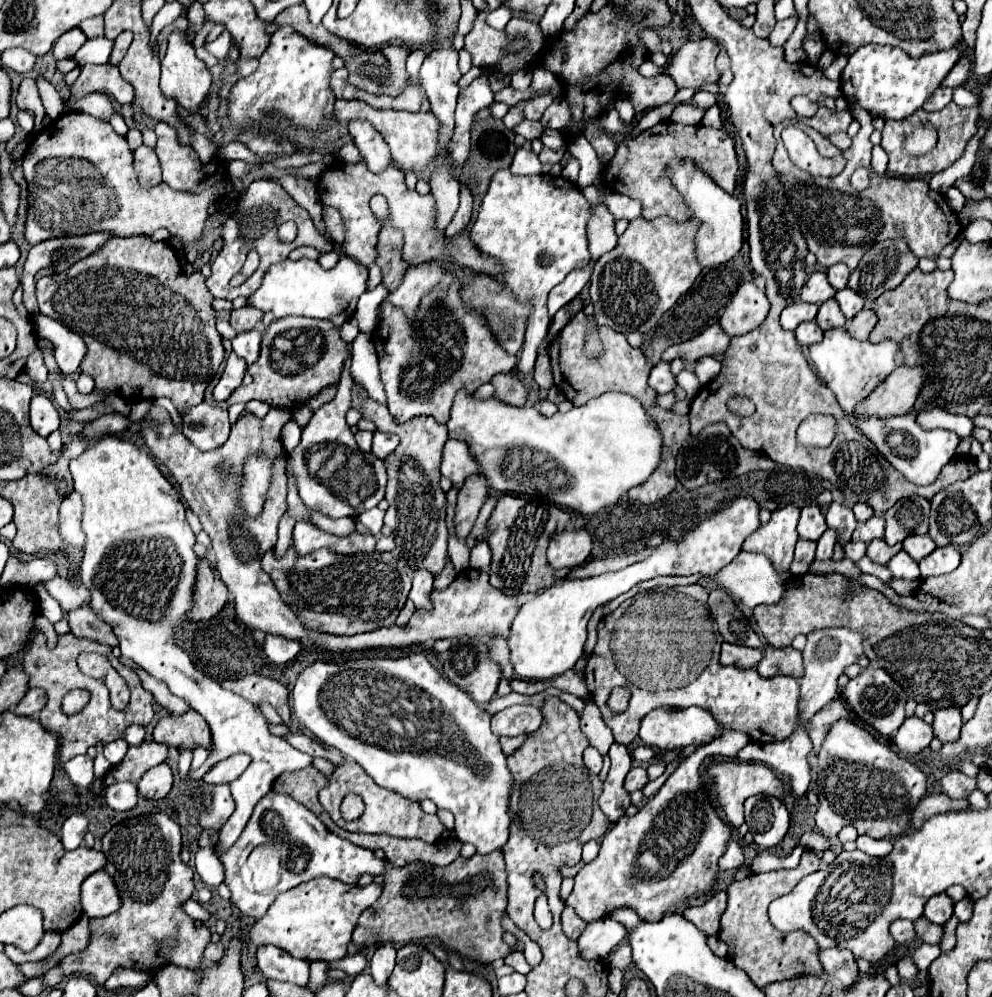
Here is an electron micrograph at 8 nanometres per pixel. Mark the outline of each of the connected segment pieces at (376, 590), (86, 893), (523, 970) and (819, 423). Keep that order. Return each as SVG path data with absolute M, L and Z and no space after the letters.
M290 546L282 558L274 558L274 552L266 552L262 568L304 628L334 636L354 636L392 626L406 604L412 580L410 574L400 574L398 558L378 550L342 556L322 548L300 558Z
M98 870L82 884L82 910L88 918L102 918L120 908L120 896L108 872Z
M510 952L510 954L504 958L504 962L506 962L508 966L512 966L512 968L514 968L516 972L520 972L520 974L528 974L528 972L530 972L530 966L526 964L522 952Z
M810 416L798 428L798 442L804 446L830 446L836 432L832 416Z

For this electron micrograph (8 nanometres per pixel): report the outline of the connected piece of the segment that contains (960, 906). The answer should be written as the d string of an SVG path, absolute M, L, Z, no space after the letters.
M968 896L954 904L954 916L958 918L958 922L968 922L970 920L970 916L972 916L972 900Z

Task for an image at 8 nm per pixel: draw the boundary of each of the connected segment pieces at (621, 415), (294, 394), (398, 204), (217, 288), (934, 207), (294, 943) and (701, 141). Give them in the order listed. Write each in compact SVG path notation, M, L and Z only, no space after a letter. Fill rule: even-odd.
M462 388L454 398L446 426L448 438L468 444L492 490L518 496L546 496L550 502L582 514L594 514L604 506L616 504L632 486L644 484L660 464L662 438L656 422L646 416L636 398L622 392L606 392L566 414L544 416L536 408L518 408L494 396L480 400ZM536 454L540 462L534 460ZM504 460L506 474L502 468Z
M298 316L272 320L272 324L264 330L262 336L258 362L248 366L248 372L254 376L254 382L244 388L240 386L238 392L230 396L226 406L232 406L236 402L262 400L278 408L298 408L326 386L338 384L344 360L346 342L340 338L340 330L332 322Z
M364 162L356 164L342 164L334 170L326 168L318 178L318 196L324 206L332 206L340 212L342 222L346 226L346 240L342 244L342 252L364 266L370 266L376 260L376 240L382 228L382 222L372 214L368 208L370 194L384 194L388 200L388 220L394 228L404 232L404 260L410 264L422 264L428 260L444 260L444 262L458 262L460 266L468 266L476 272L498 272L498 262L490 256L484 256L474 248L466 234L458 234L454 242L446 242L446 238L434 236L434 198L420 196L416 190L408 190L404 182L404 172L396 166L380 174L372 174Z
M256 178L246 190L246 196L242 200L242 208L240 208L238 216L236 218L228 218L222 224L224 248L218 252L216 260L212 262L212 274L206 280L206 288L210 290L210 294L216 296L216 298L226 298L226 300L234 300L238 296L252 296L256 292L256 288L260 288L262 276L268 272L268 268L272 264L278 264L278 262L286 260L288 254L294 248L298 248L298 246L314 246L318 252L332 252L334 250L334 244L314 228L314 222L310 218L306 218L306 220L302 220L298 224L298 236L296 236L294 242L280 242L278 236L276 236L276 230L278 230L278 226L282 222L288 222L288 220L292 220L292 196L276 180ZM252 248L256 248L258 254L260 254L258 270L240 288L230 288L230 284L228 284L230 278L242 268L242 264L246 260L246 254Z
M864 118L862 132L858 132L852 138L852 146L848 150L838 150L824 138L820 132L814 128L796 122L796 126L814 140L818 152L822 156L838 156L842 154L846 158L846 166L838 176L832 178L822 178L822 176L810 176L808 172L802 172L796 168L784 147L781 132L788 126L788 119L785 119L774 128L774 137L777 141L774 153L774 168L778 172L778 178L782 182L782 188L786 192L786 198L790 202L790 210L798 216L802 234L806 238L808 250L816 254L816 260L820 266L828 268L832 264L846 264L850 270L854 270L860 262L860 258L874 246L876 242L882 240L894 240L904 236L908 240L910 250L914 252L916 258L936 258L938 252L950 244L958 232L962 230L960 220L956 214L948 208L946 198L938 192L934 192L926 180L904 180L904 178L890 178L890 176L878 176L870 168L870 134L872 134L872 124L870 118ZM864 166L870 170L870 186L862 192L854 190L850 186L850 174L858 168Z
M320 876L320 880L310 880L306 884L300 884L298 888L292 888L290 892L278 894L264 918L250 928L250 940L256 946L278 946L294 958L302 958L308 962L340 960L342 956L346 956L346 946L352 940L352 930L360 912L364 908L370 908L380 894L382 886L376 882L350 888L350 884Z
M660 122L650 130L644 130L636 140L626 140L618 146L616 156L604 170L604 184L612 186L620 194L636 198L642 202L642 216L646 220L654 220L658 216L668 216L676 222L686 222L690 212L684 204L682 196L674 190L670 180L666 180L666 166L676 158L690 156L714 182L724 188L726 192L734 192L736 174L738 174L738 160L734 152L732 138L722 128L708 128L702 124L686 126L686 124L672 124Z

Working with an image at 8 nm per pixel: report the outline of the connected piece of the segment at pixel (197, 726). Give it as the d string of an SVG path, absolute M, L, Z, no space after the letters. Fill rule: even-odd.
M188 710L180 716L162 716L152 734L154 742L162 742L174 748L194 750L196 746L204 746L210 750L210 728L198 712Z

